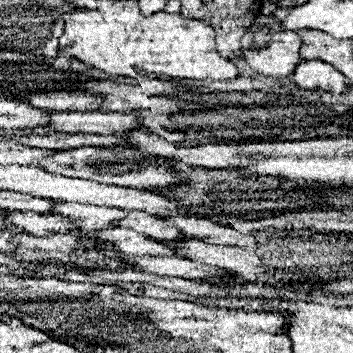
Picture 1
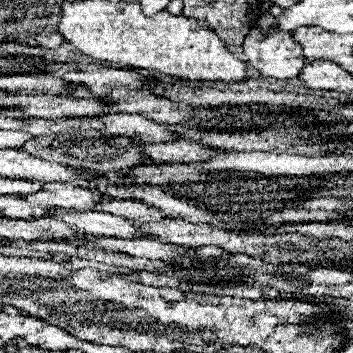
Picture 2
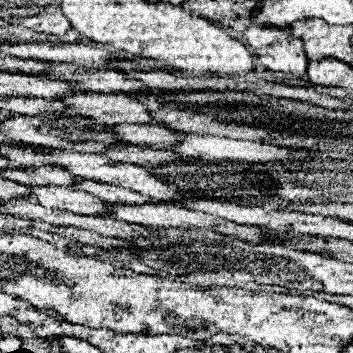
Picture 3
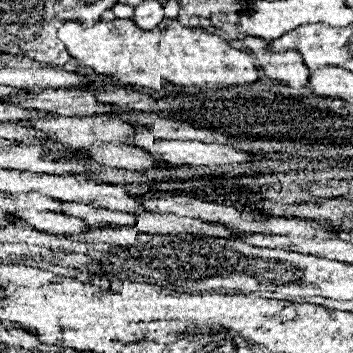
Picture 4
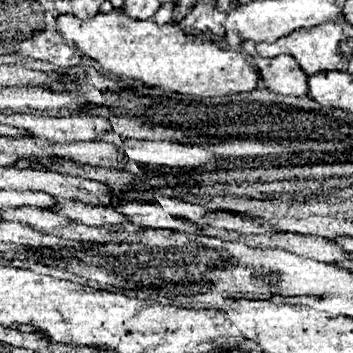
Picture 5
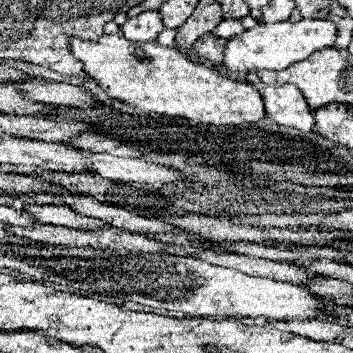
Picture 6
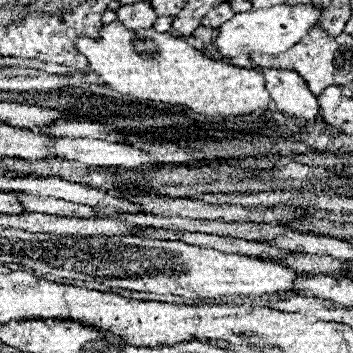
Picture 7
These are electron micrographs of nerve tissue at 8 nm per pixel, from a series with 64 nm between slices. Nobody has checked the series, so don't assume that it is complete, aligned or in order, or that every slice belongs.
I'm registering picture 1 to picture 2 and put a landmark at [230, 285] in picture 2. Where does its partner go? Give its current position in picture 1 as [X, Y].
[231, 302]

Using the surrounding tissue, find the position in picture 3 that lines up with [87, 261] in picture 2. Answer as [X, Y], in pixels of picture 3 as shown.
[82, 243]

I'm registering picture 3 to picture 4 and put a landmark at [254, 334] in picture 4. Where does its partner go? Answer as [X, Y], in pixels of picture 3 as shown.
[245, 329]

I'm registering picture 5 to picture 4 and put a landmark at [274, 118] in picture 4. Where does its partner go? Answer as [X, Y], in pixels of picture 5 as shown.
[269, 118]

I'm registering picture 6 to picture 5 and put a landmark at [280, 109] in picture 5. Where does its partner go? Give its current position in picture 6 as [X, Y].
[282, 135]

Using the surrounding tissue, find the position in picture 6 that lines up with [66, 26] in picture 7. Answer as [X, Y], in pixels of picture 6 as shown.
[68, 37]

